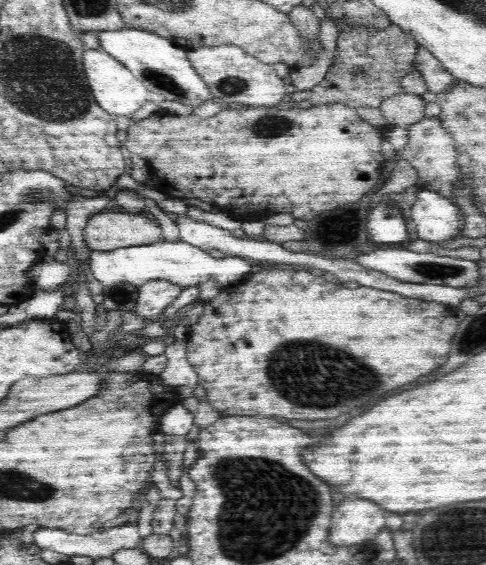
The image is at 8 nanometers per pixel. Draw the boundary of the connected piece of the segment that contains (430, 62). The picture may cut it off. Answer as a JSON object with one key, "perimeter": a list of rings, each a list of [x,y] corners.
{"perimeter":[[[417,45],[414,51],[416,52],[415,69],[423,74],[425,82],[427,82],[427,88],[431,93],[447,92],[454,86],[456,79],[429,49]]]}

